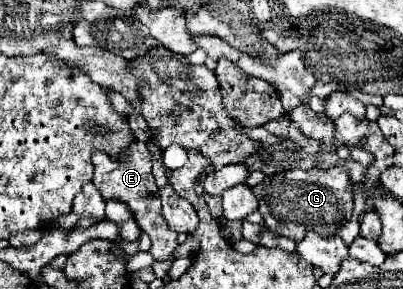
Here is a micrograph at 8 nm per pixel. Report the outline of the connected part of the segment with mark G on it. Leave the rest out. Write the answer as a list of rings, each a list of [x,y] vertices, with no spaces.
[[[332,167],[332,169],[294,169],[294,171],[284,171],[280,175],[264,177],[260,185],[256,185],[254,195],[258,197],[258,213],[264,219],[264,225],[278,235],[284,235],[288,239],[300,241],[306,231],[316,231],[318,235],[334,235],[342,221],[350,221],[352,217],[352,207],[354,207],[354,187],[350,181],[350,175],[346,167]]]

